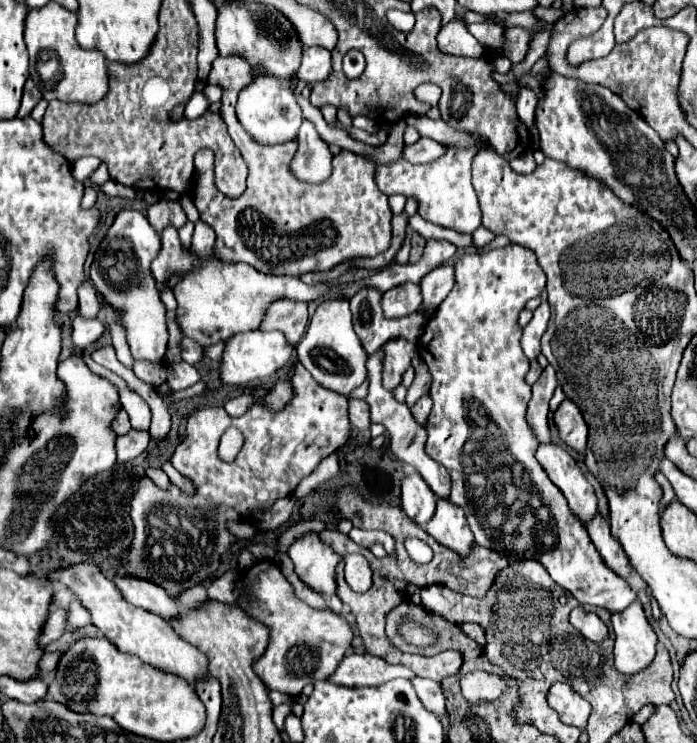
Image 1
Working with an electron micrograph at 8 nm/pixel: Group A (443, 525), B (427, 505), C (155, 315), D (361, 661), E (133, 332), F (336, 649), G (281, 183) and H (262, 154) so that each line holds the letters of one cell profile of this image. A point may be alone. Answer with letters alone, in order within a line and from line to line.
A
B
C E
D
F
G H

